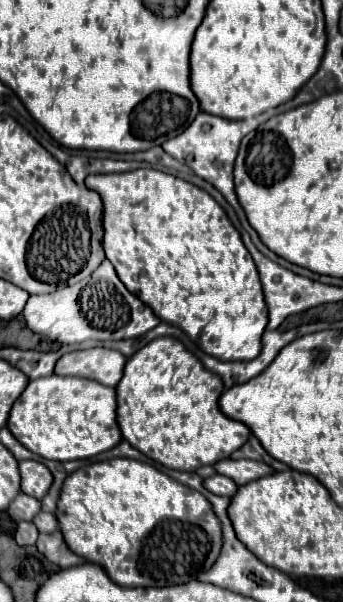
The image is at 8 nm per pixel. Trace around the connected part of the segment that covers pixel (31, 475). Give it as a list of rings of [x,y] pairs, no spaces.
[[[19,461],[19,471],[21,471],[23,493],[43,499],[53,483],[51,471],[39,461]]]

